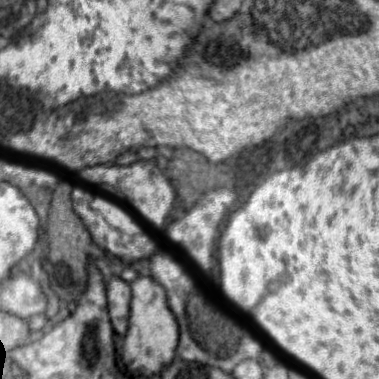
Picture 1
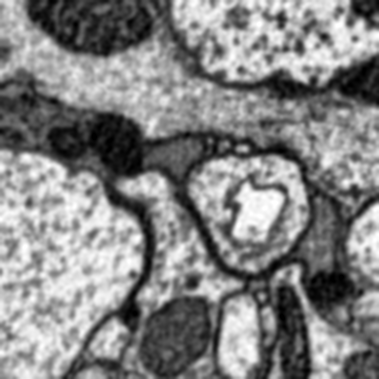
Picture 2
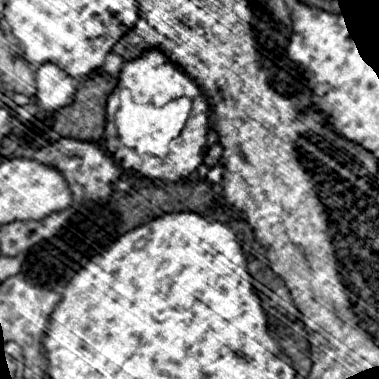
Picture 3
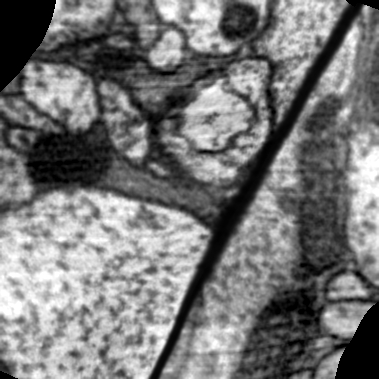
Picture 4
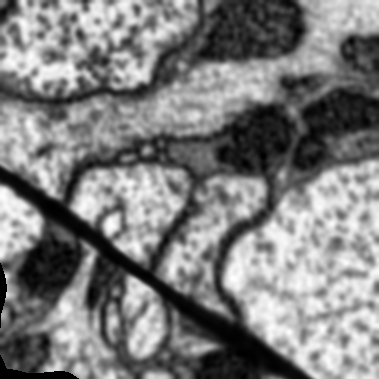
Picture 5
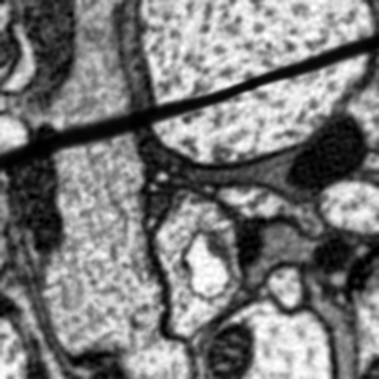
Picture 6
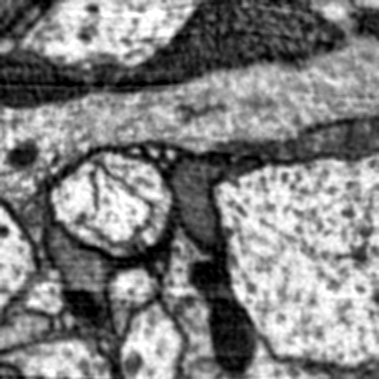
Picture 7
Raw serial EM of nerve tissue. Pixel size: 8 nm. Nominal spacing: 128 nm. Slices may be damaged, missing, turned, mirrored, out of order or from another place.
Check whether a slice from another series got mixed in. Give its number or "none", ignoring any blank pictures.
none

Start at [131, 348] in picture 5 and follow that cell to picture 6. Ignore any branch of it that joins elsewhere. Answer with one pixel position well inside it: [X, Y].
[359, 206]

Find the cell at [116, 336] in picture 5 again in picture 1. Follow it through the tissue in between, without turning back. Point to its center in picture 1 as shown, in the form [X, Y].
[119, 293]

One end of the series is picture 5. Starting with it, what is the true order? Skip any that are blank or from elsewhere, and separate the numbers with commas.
5, 2, 1, 7, 3, 4, 6

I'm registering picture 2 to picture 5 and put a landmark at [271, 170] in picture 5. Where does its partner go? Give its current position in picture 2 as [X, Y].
[101, 159]

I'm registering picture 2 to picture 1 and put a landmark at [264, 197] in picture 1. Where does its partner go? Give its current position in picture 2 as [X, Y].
[109, 188]

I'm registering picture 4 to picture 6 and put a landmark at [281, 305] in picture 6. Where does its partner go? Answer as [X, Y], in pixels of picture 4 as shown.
[176, 46]

